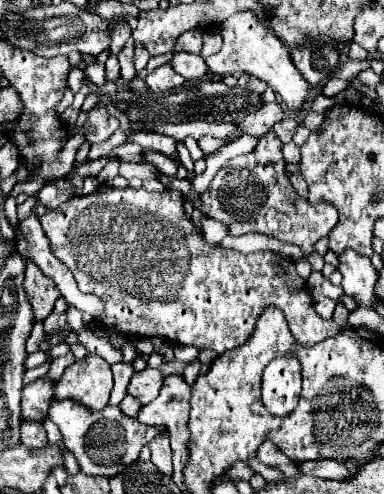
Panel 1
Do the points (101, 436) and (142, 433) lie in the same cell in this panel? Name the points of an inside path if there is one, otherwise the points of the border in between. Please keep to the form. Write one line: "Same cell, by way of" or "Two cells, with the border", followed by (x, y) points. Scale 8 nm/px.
Same cell, by way of (127, 445)

